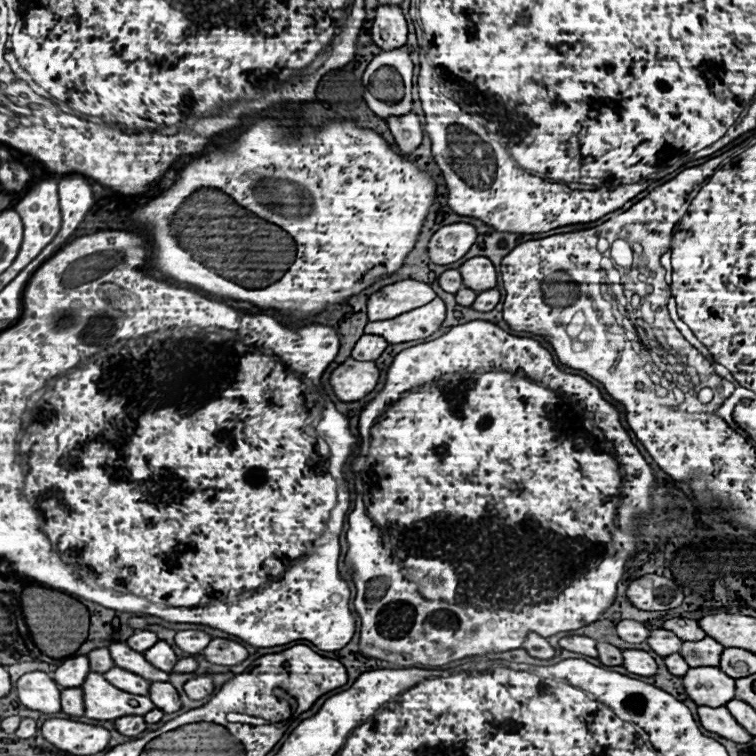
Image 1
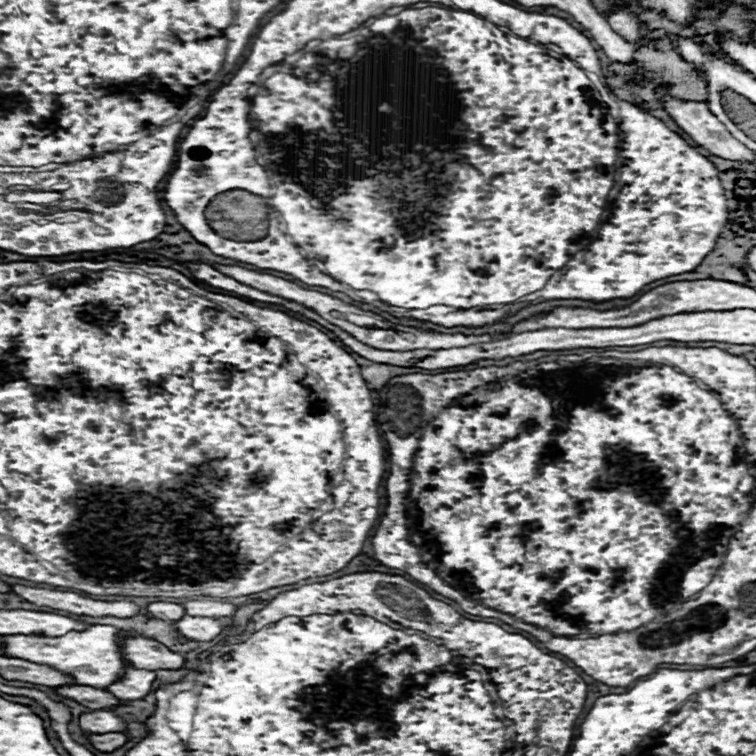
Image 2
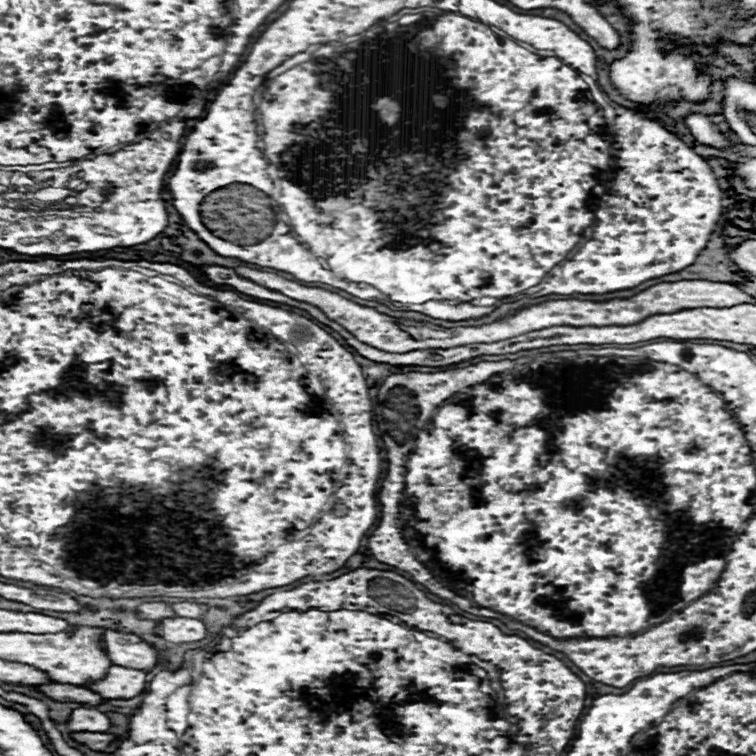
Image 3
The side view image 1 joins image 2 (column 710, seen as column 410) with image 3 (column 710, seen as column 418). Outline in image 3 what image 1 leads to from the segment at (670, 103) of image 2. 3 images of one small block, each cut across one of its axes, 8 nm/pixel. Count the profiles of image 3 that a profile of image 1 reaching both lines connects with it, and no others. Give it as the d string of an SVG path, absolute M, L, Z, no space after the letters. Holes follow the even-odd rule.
M692 114L686 118L686 124L688 128L692 130L692 134L696 136L698 142L702 144L708 144L708 146L714 146L714 148L726 148L726 138L722 138L722 134L716 130L714 122L704 116L704 114Z

